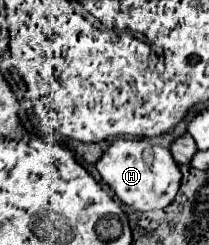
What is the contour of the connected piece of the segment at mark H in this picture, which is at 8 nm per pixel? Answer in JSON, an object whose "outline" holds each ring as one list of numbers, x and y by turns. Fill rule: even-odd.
{"outline":[[115,139,99,157,95,169,115,195,127,207,137,211,165,209,175,199,181,185,181,171,169,149,151,145,145,139]]}

